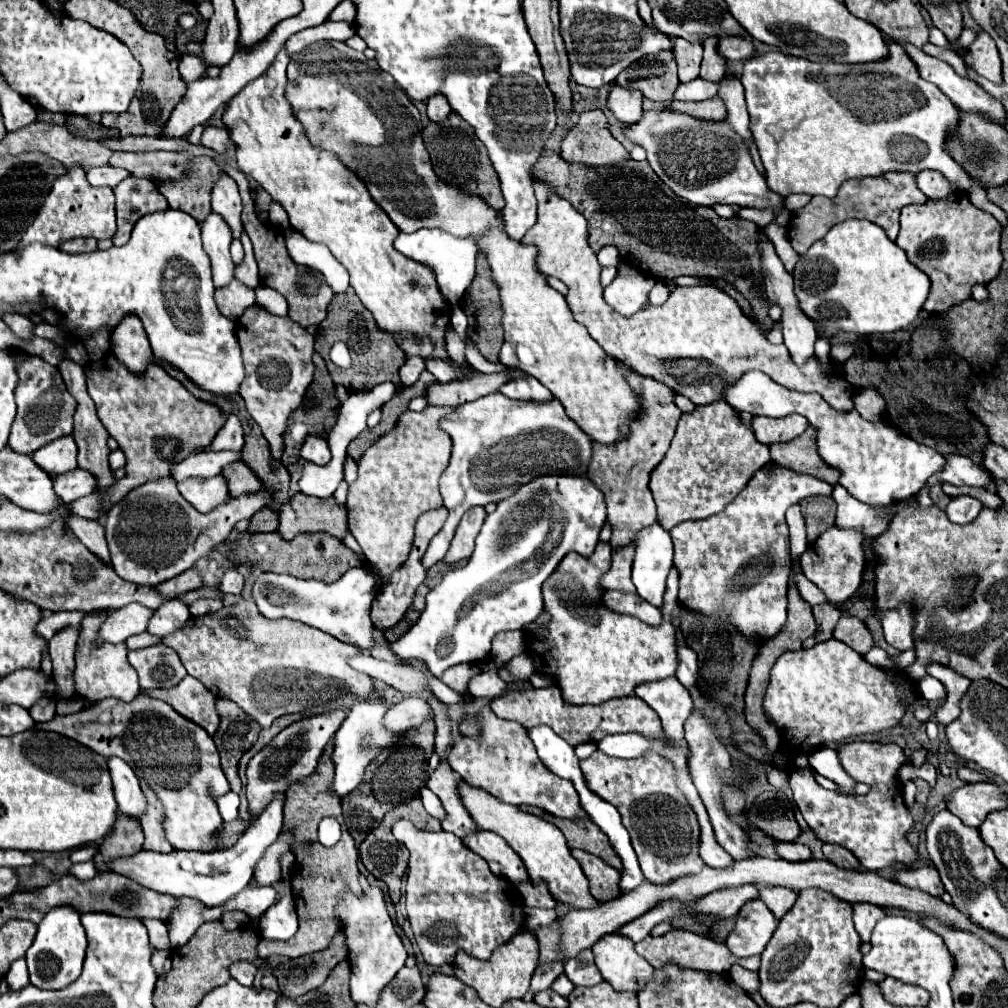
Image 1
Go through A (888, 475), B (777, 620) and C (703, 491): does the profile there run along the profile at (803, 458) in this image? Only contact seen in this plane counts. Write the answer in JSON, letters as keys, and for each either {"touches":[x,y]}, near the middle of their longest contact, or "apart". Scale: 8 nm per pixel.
{"A":{"touches":[822,456]},"B":{"touches":[800,472]},"C":{"touches":[769,452]}}

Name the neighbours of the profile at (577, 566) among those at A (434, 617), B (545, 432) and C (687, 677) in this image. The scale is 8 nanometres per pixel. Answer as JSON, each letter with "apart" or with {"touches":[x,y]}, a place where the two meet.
{"A":{"touches":[557,567]},"B":"apart","C":{"touches":[677,657]}}

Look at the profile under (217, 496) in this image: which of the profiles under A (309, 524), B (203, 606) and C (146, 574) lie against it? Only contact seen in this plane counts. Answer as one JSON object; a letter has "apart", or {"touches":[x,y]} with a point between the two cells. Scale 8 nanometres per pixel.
{"A":"apart","B":"apart","C":{"touches":[193,505]}}

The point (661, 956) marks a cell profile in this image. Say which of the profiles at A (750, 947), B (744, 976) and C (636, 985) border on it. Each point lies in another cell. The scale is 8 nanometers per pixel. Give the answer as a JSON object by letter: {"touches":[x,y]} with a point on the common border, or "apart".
{"A":{"touches":[736,956]},"B":{"touches":[743,967]},"C":{"touches":[643,957]}}

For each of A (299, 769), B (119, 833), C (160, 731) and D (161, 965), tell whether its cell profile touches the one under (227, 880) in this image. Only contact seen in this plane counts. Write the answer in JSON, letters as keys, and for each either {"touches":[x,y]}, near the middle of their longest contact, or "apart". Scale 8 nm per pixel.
{"A":{"touches":[269,802]},"B":{"touches":[122,856]},"C":{"touches":[197,850]},"D":"apart"}

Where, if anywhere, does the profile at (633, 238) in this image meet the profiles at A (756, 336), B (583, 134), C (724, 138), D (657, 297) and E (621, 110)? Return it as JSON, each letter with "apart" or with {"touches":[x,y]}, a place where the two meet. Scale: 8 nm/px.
{"A":{"touches":[575,210]},"B":{"touches":[589,165]},"C":{"touches":[672,190]},"D":{"touches":[662,280]},"E":"apart"}

